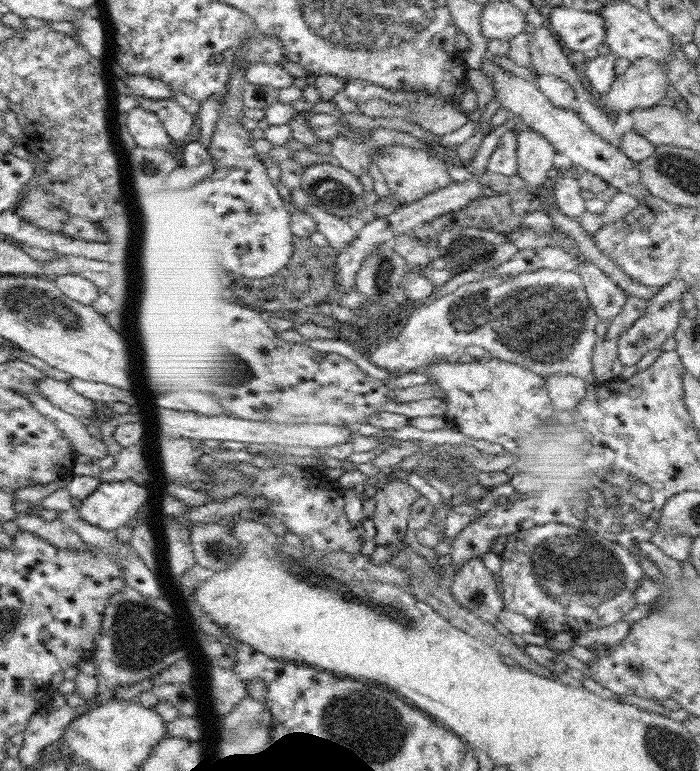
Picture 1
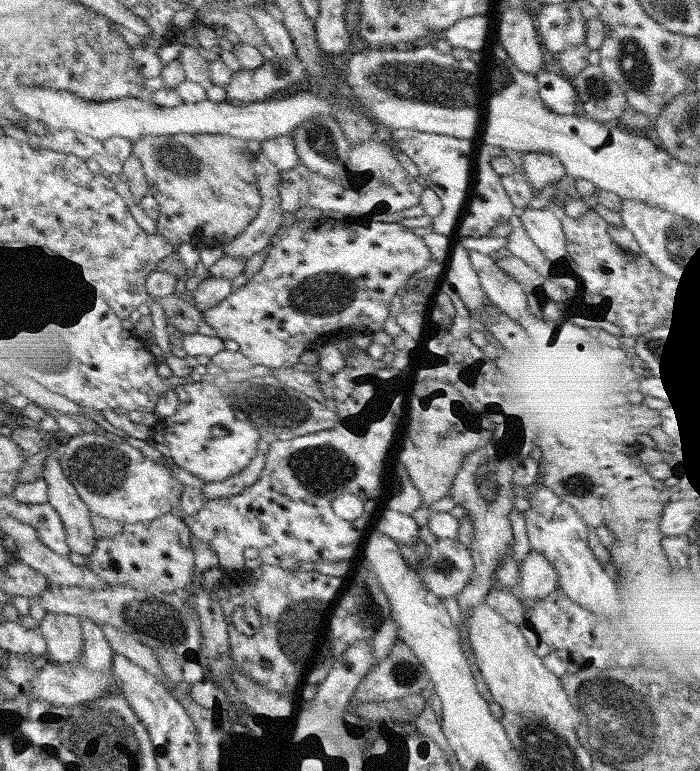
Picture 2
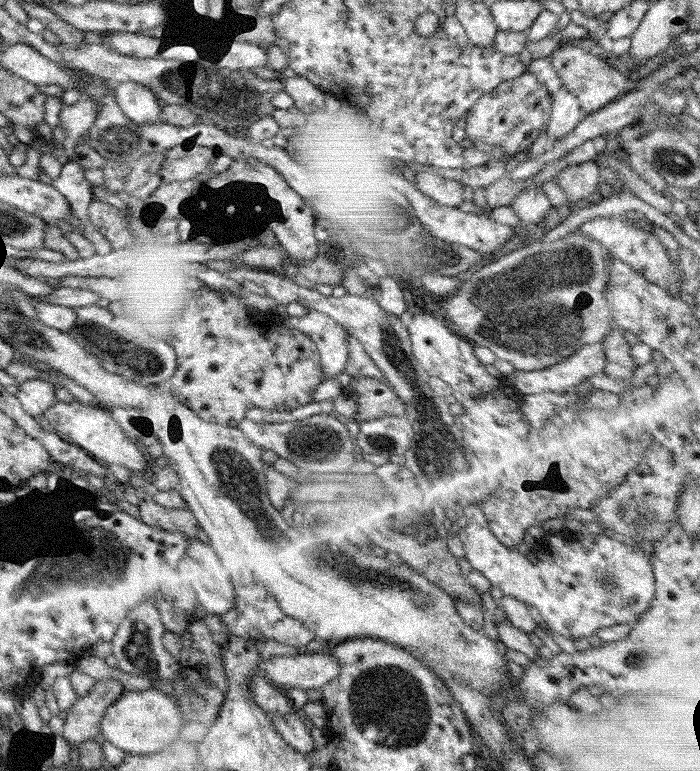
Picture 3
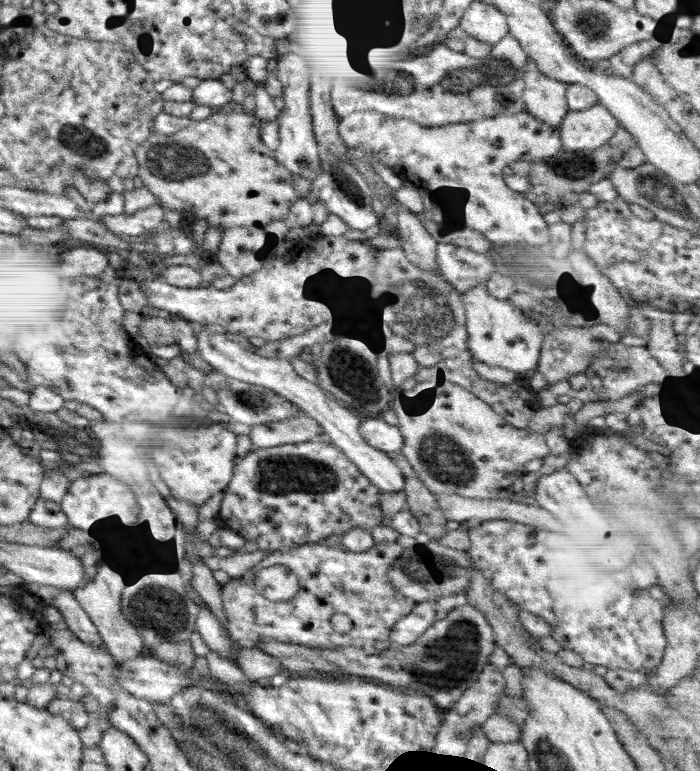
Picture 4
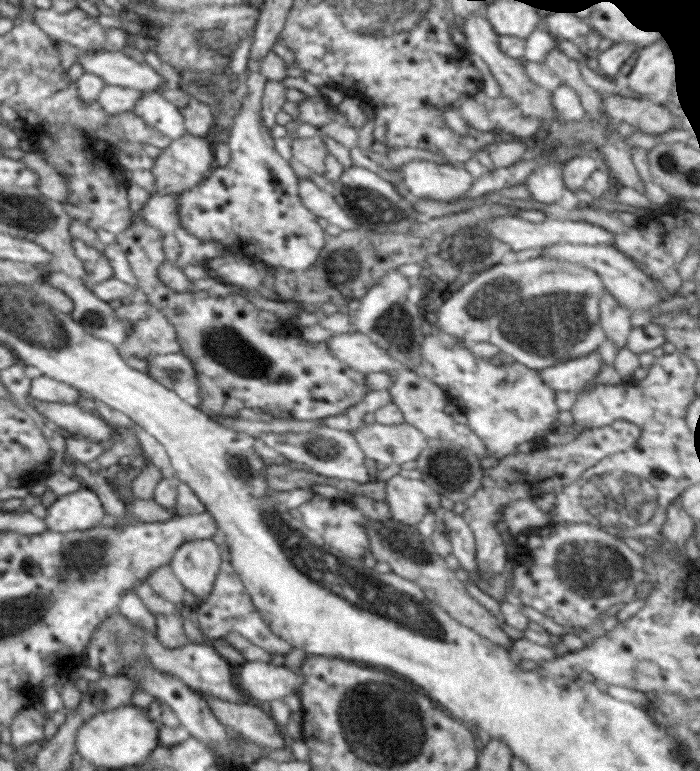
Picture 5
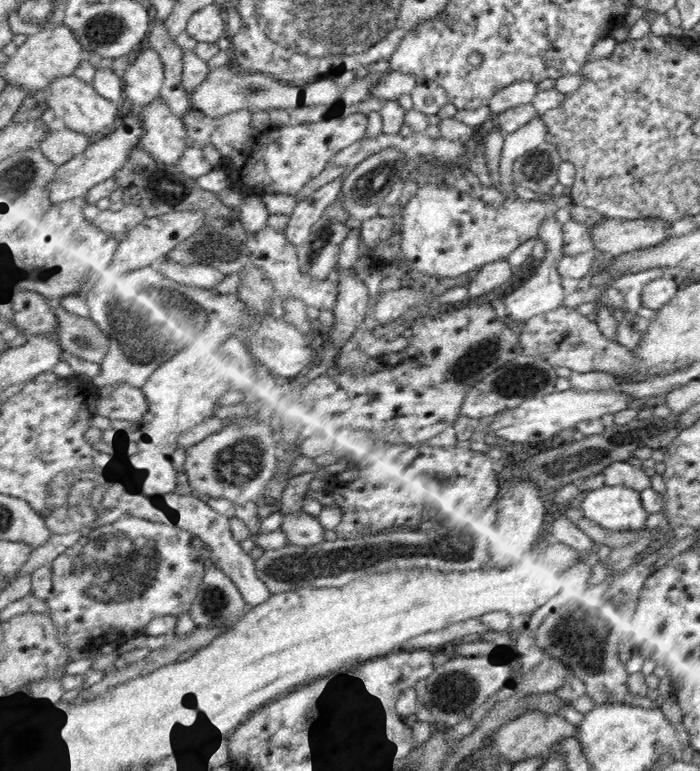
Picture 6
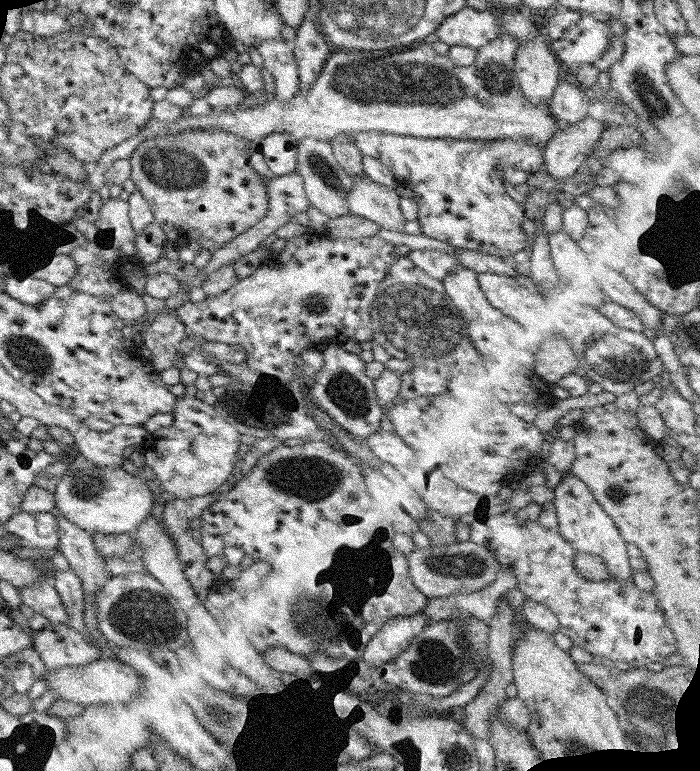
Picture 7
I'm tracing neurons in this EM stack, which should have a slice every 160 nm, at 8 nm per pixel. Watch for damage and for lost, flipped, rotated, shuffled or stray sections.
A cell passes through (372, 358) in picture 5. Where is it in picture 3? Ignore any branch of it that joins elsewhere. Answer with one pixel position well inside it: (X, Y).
(334, 343)

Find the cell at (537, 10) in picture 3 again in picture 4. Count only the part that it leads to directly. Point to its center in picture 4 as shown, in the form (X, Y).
(485, 23)

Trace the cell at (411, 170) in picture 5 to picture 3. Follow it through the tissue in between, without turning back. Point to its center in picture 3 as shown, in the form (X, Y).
(440, 189)

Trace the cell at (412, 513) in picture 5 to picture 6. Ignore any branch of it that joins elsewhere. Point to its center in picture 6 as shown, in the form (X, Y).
(303, 530)

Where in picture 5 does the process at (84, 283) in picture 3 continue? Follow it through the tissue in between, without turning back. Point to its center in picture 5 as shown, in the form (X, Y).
(24, 213)

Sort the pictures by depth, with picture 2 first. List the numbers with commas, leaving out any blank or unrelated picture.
2, 7, 4, 6, 1, 5, 3

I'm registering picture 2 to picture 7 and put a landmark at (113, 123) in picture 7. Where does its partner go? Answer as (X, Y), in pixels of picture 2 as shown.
(108, 108)

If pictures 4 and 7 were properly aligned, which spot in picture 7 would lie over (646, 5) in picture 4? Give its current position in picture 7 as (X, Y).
(640, 11)

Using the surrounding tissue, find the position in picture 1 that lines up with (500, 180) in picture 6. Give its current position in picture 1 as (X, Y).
(178, 181)

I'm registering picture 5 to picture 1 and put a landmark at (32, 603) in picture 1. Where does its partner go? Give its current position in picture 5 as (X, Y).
(12, 606)

